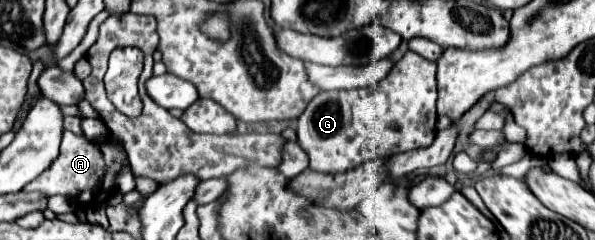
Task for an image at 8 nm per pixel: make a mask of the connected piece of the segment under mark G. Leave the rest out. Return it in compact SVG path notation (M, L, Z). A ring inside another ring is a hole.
M407 51L377 85L315 95L297 119L299 145L309 155L309 169L345 173L377 157L429 147L435 139L437 123L435 69L433 61Z

